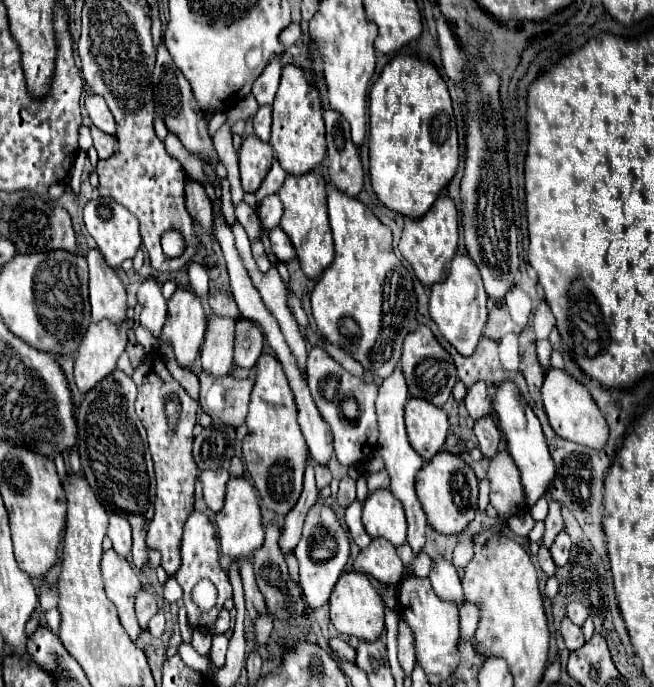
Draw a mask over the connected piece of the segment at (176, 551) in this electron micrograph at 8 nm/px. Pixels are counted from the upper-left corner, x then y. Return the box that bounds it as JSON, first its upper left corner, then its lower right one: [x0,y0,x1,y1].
[132,353,198,577]

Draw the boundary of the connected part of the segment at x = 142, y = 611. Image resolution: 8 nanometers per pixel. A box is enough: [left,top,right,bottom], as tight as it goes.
[136,587,158,631]

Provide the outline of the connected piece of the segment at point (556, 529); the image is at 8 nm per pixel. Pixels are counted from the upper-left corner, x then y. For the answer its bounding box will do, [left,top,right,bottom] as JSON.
[544,501,564,547]

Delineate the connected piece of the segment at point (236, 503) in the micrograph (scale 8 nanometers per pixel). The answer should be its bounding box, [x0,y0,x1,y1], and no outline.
[216,477,264,559]

